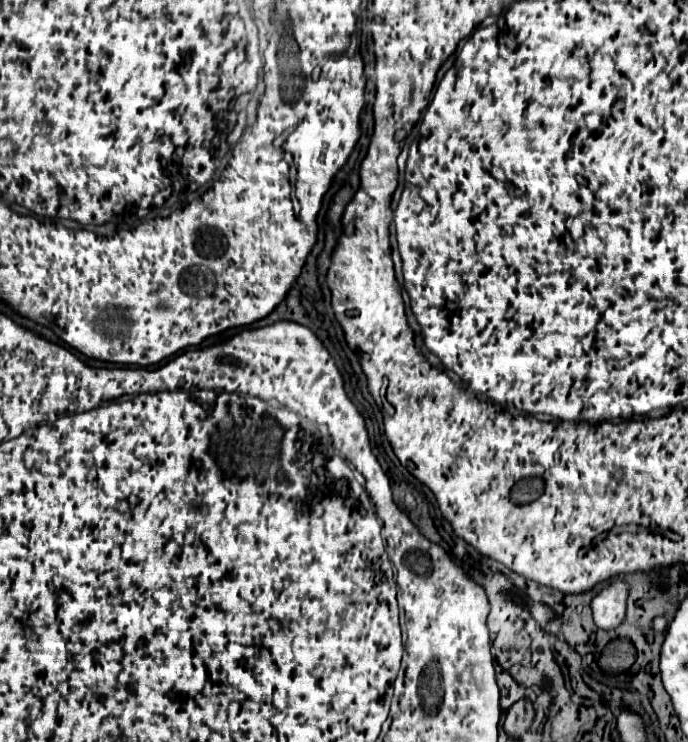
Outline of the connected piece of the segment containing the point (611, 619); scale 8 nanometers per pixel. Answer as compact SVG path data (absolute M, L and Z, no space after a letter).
M615 580L609 586L601 588L593 600L593 620L603 630L617 628L625 618L625 602L629 596L629 584L625 580Z

